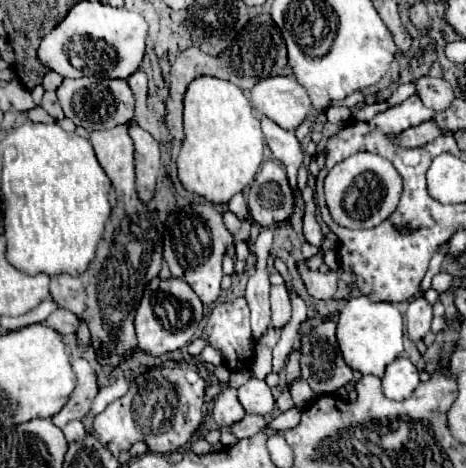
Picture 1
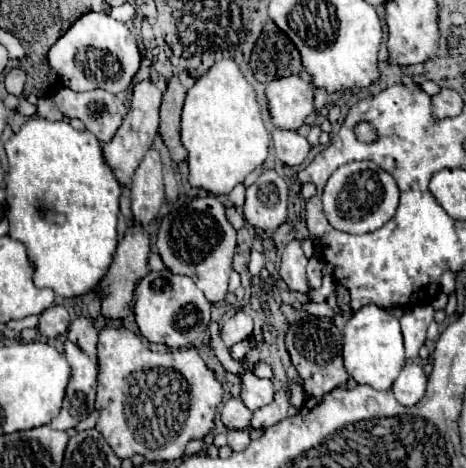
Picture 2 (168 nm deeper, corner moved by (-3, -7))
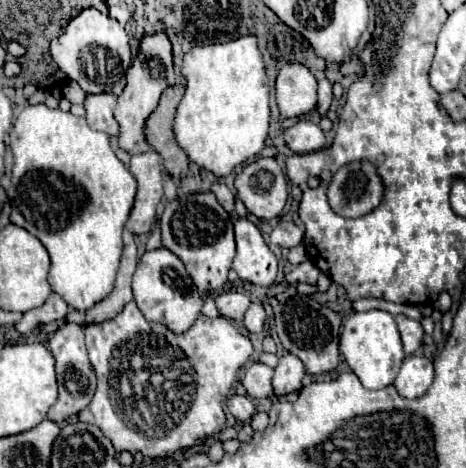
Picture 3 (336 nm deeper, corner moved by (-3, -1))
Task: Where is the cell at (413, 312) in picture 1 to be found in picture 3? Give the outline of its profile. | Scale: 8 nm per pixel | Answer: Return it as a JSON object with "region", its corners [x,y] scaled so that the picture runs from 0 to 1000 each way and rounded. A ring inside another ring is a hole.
{"region":[[[850,673],[850,694],[854,694],[858,720],[863,720],[871,759],[884,759],[906,737],[906,720],[910,720],[910,703],[906,703],[901,686],[888,686],[867,673]]]}

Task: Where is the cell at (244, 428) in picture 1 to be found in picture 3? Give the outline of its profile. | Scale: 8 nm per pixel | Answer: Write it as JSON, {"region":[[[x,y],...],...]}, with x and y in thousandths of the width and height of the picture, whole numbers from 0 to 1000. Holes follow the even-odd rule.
{"region":[[[609,754],[588,788],[588,814],[584,814],[588,840],[609,844],[639,835],[648,827],[648,810],[652,810],[648,771],[627,754]]]}

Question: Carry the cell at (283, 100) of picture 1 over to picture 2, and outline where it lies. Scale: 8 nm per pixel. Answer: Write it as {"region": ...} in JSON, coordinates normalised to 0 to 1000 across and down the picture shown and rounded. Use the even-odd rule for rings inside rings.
{"region":[[[609,165],[579,173],[571,182],[571,212],[584,263],[597,276],[644,276],[657,250],[674,237],[674,194],[665,177],[648,173],[644,165]]]}

